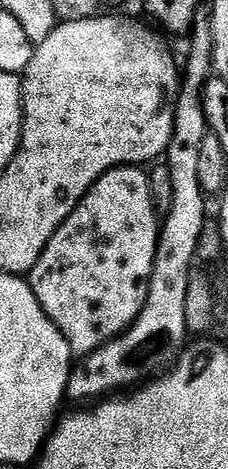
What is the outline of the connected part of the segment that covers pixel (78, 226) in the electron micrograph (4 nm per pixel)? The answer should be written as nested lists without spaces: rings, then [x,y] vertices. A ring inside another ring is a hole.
[[[123,167],[105,173],[78,200],[72,215],[64,219],[56,235],[48,239],[48,247],[44,247],[44,255],[40,255],[36,267],[30,269],[28,280],[48,319],[52,319],[60,335],[68,339],[68,347],[75,358],[86,357],[113,337],[119,337],[140,315],[148,299],[152,267],[156,263],[159,228],[160,214],[152,199],[147,170]]]

